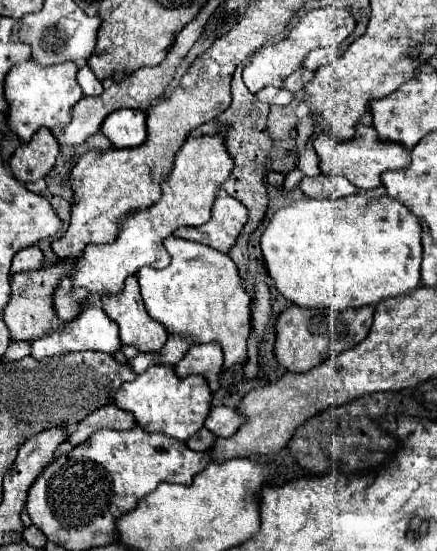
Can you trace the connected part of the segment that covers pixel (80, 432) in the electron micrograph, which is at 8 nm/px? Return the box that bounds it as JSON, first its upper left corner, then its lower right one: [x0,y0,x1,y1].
[68,405,136,445]

